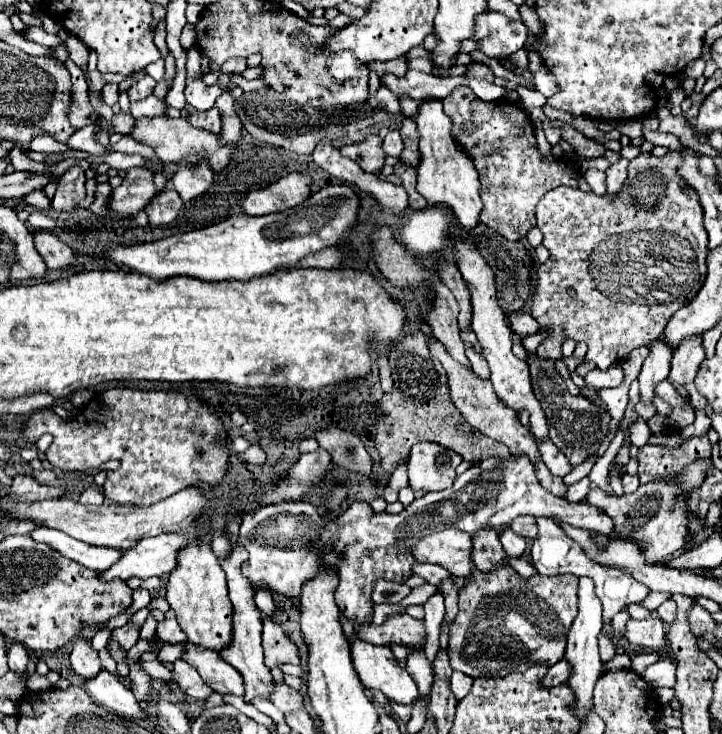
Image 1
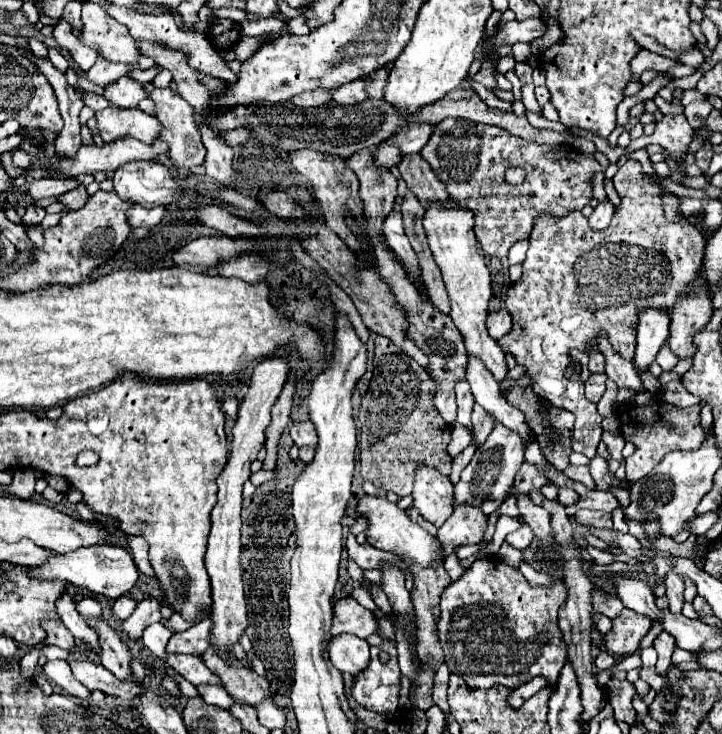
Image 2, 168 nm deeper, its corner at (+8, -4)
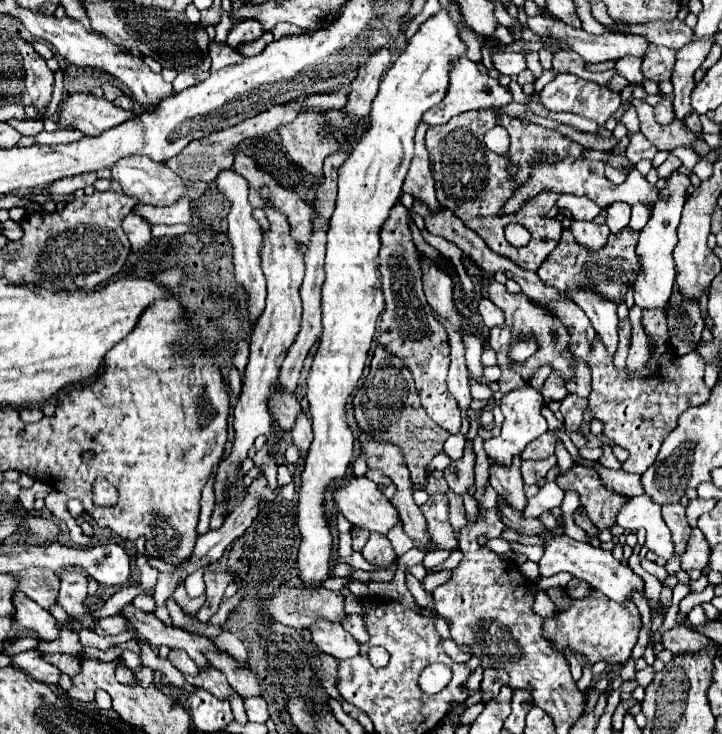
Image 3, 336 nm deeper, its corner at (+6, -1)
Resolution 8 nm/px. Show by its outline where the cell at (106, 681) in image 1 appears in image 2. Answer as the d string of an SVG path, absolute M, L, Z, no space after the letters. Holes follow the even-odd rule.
M53 660L53 662L47 662L43 666L43 674L49 682L55 682L57 686L61 686L67 694L71 696L77 696L81 700L89 700L89 690L85 686L81 686L73 672L69 670L69 664L65 660Z

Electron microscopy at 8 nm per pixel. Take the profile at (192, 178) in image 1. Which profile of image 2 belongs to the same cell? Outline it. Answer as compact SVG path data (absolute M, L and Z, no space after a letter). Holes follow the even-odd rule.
M145 82L141 86L145 88L145 92L149 94L149 98L155 104L155 116L157 116L157 120L161 120L161 126L163 126L161 140L165 140L169 144L169 158L173 162L177 178L187 180L193 174L193 168L203 166L203 160L205 160L205 146L201 142L201 134L195 124L193 108L181 96L173 94L169 88L157 88L153 82Z

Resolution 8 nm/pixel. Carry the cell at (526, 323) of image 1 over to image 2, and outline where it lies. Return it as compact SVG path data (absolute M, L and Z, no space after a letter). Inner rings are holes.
M501 308L497 312L489 312L489 318L485 322L487 322L487 330L489 330L491 338L495 338L495 340L505 336L511 328L511 316L505 308Z

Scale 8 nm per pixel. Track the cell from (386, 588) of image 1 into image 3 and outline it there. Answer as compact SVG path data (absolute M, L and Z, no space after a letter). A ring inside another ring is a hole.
M341 533L341 535L339 535L339 545L337 545L337 555L339 555L341 559L345 559L345 557L351 557L351 553L353 553L351 535L349 535L349 533Z

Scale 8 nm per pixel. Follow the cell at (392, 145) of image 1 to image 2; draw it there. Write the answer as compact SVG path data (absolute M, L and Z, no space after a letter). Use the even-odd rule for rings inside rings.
M413 122L413 124L409 124L409 128L401 130L393 138L389 138L389 142L397 144L403 154L413 154L413 152L419 152L427 144L431 134L433 134L433 126L429 126L425 122Z

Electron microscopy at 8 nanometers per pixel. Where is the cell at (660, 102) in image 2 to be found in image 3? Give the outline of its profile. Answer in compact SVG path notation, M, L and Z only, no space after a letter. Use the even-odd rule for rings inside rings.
M627 56L620 59L614 69L618 75L624 77L629 83L639 83L644 80L641 65L642 59Z

